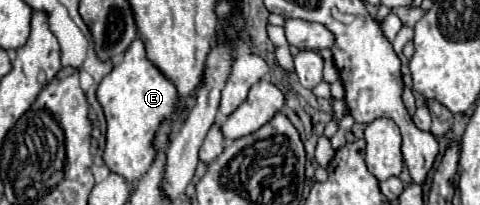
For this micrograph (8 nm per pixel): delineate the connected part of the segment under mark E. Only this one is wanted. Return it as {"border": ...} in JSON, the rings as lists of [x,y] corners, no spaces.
{"border":[[[135,38],[135,42],[127,48],[127,54],[123,54],[123,60],[103,78],[97,90],[97,100],[101,102],[107,118],[107,146],[103,154],[107,168],[129,182],[137,182],[155,162],[155,134],[159,126],[165,120],[173,120],[175,124],[183,122],[195,94],[197,90],[187,98],[179,96],[175,84],[149,62],[143,40]]]}

